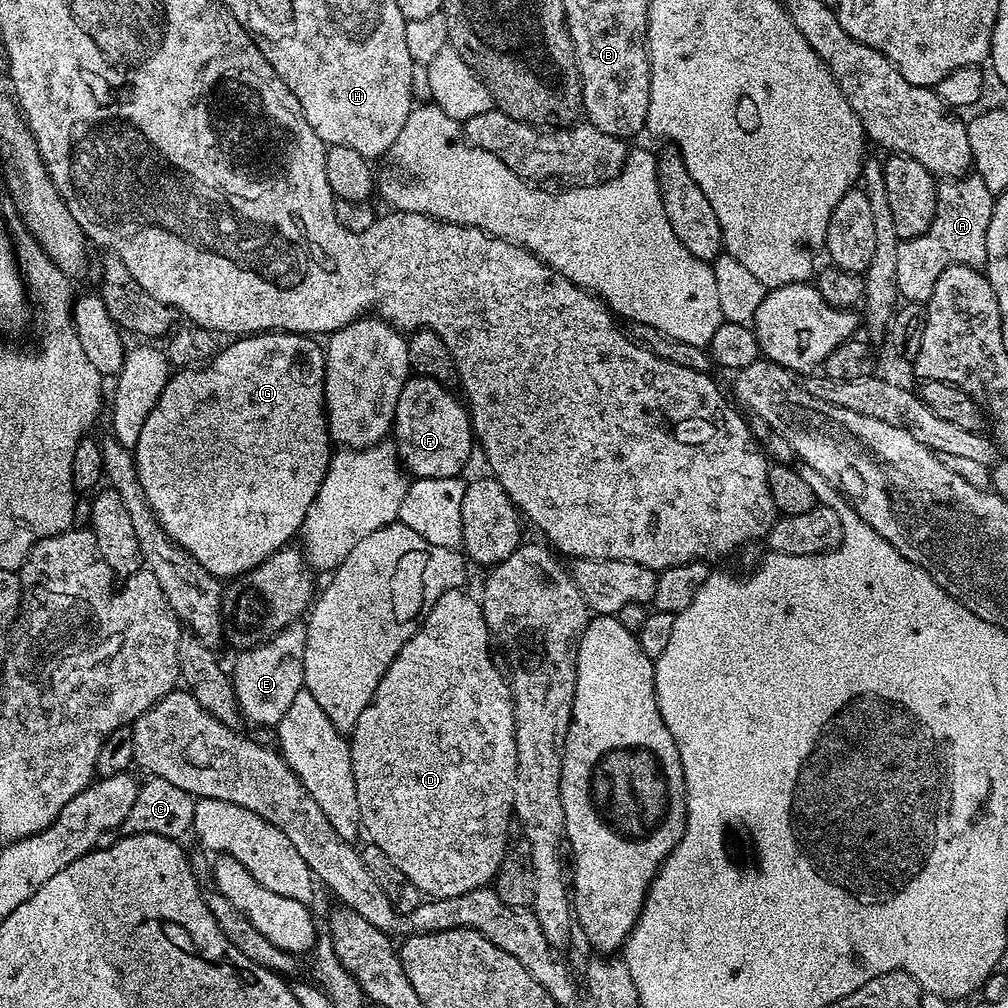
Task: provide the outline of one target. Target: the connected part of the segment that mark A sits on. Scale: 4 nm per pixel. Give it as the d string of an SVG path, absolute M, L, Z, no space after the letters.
M972 175L941 179L936 189L936 209L930 230L918 238L900 241L896 291L905 301L923 305L930 298L942 270L950 266L965 264L980 268L987 261L986 230L992 217L994 193L986 186L983 175Z

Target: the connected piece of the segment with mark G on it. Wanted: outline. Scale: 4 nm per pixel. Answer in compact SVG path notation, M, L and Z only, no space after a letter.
M269 330L266 332L257 332L251 336L241 336L233 339L232 344L225 343L221 347L220 351L203 366L197 367L185 367L183 370L176 370L169 375L166 386L162 390L160 397L156 399L156 405L153 406L148 413L146 413L143 424L139 425L138 431L140 432L136 436L136 448L134 447L134 455L136 457L136 473L138 474L138 482L142 490L144 491L145 498L148 499L148 504L152 508L156 518L161 526L163 526L166 534L170 539L175 542L180 548L184 548L188 551L196 561L198 561L202 567L209 572L210 575L217 578L235 578L237 576L243 576L245 572L249 572L258 566L266 558L273 556L279 548L285 547L289 543L288 540L299 533L302 522L306 518L306 510L310 510L310 502L314 502L314 498L318 494L318 490L322 486L322 478L326 478L326 470L328 464L332 461L332 453L334 451L333 441L328 435L328 418L324 411L324 354L325 349L320 348L315 344L313 337L308 334L301 334L299 332L282 332L279 330Z

